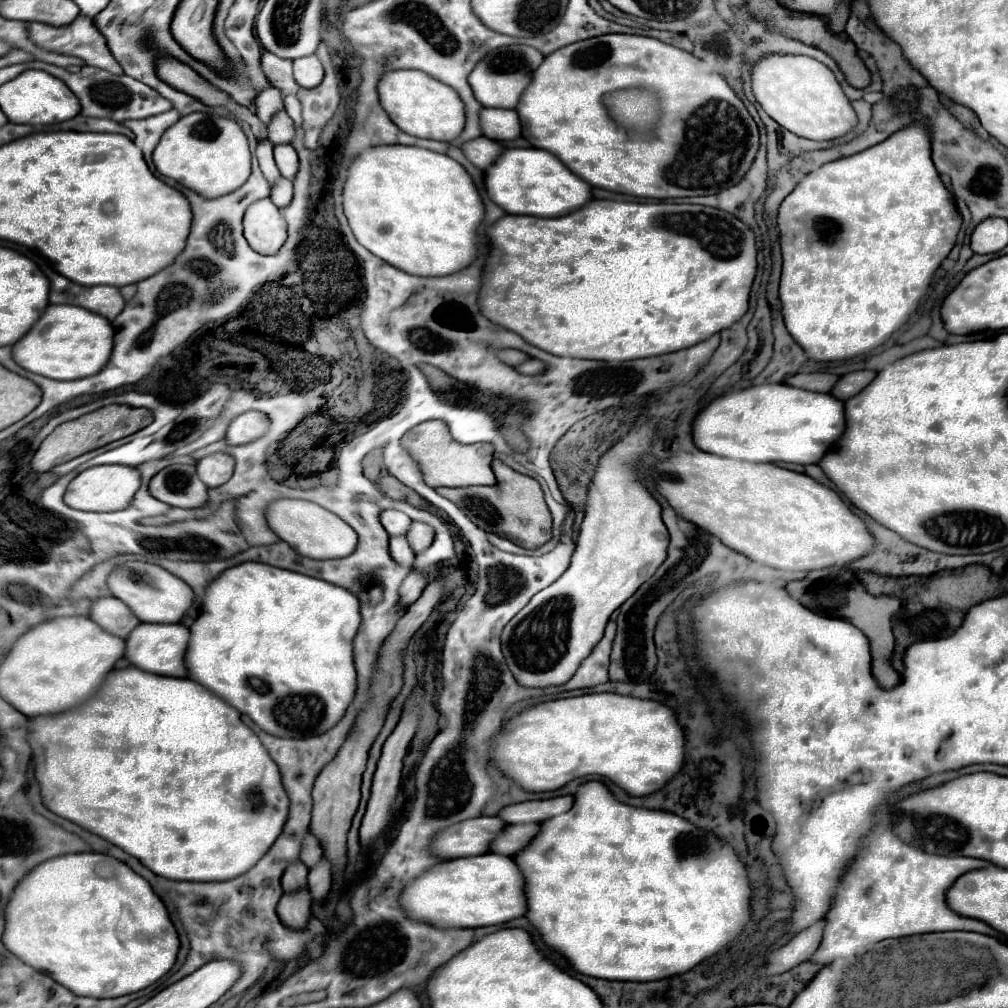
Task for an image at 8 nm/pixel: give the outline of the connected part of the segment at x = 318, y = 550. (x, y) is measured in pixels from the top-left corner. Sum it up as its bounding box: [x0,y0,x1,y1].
[267,498,357,560]

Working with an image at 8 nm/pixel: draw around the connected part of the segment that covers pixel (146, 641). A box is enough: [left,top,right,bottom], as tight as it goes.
[125,622,189,678]

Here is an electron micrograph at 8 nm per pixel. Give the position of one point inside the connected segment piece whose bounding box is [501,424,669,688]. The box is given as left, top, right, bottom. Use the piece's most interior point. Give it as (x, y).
(622, 541)

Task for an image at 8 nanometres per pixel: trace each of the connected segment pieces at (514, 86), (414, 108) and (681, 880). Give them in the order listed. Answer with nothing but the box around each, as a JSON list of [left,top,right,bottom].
[[467,46,543,108],[377,70,465,142],[513,782,751,982]]

